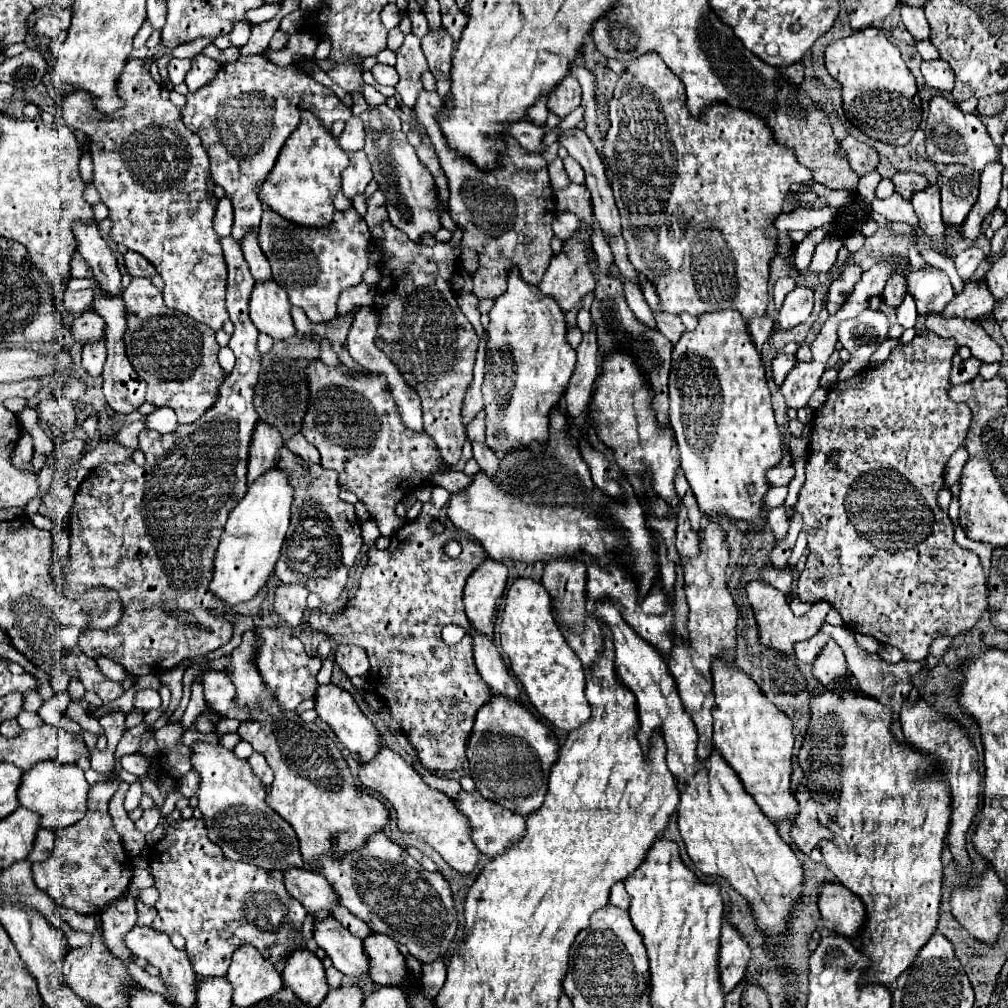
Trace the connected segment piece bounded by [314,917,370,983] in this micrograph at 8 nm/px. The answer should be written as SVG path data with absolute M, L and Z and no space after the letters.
M334 917L314 921L314 939L318 947L326 951L338 971L356 979L358 983L370 977L370 959L364 953L362 941L354 937L340 921Z

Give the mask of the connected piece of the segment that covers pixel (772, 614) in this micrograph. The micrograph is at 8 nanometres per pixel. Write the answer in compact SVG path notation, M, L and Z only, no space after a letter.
M750 581L746 585L746 593L748 593L748 601L754 609L756 623L758 623L758 629L760 629L760 643L764 643L768 647L774 647L778 651L784 651L784 653L792 653L792 645L796 641L804 641L804 639L814 637L820 631L828 611L832 609L832 605L828 601L818 601L818 603L812 605L812 609L806 615L796 617L792 613L790 605L788 605L786 595L778 589L774 589L772 585L764 583L764 581Z

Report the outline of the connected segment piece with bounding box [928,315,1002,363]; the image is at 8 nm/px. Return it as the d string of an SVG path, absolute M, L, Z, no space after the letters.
M928 315L928 331L954 339L958 345L968 345L972 355L984 363L1000 363L1002 349L974 319L944 319L944 315Z

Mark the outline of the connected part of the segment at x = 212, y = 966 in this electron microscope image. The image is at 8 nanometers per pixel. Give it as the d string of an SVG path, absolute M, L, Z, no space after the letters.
M180 819L164 831L164 837L152 847L150 855L150 873L154 875L154 885L160 891L160 899L156 903L158 915L152 923L154 929L164 933L180 933L186 939L186 953L192 961L192 967L198 977L226 977L232 953L250 943L254 945L266 959L274 965L284 961L292 949L300 949L302 945L302 923L306 917L306 909L300 901L288 895L282 881L274 879L264 869L258 869L250 863L234 863L226 859L216 843L208 839L208 829L204 819Z

